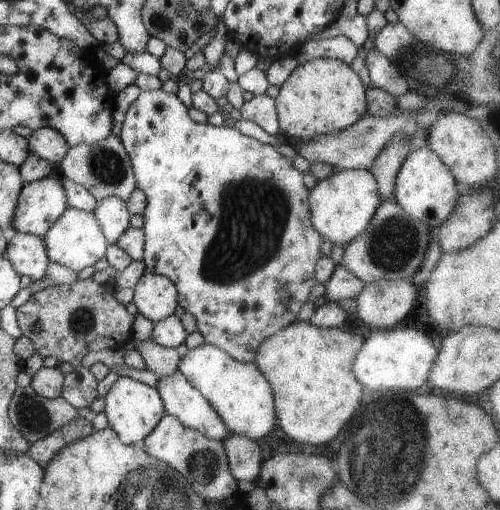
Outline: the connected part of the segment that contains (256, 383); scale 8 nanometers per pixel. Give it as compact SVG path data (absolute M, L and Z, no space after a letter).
M205 342L189 349L177 369L213 405L229 432L258 441L273 431L277 424L275 397L267 378L254 362L239 362L222 349Z

